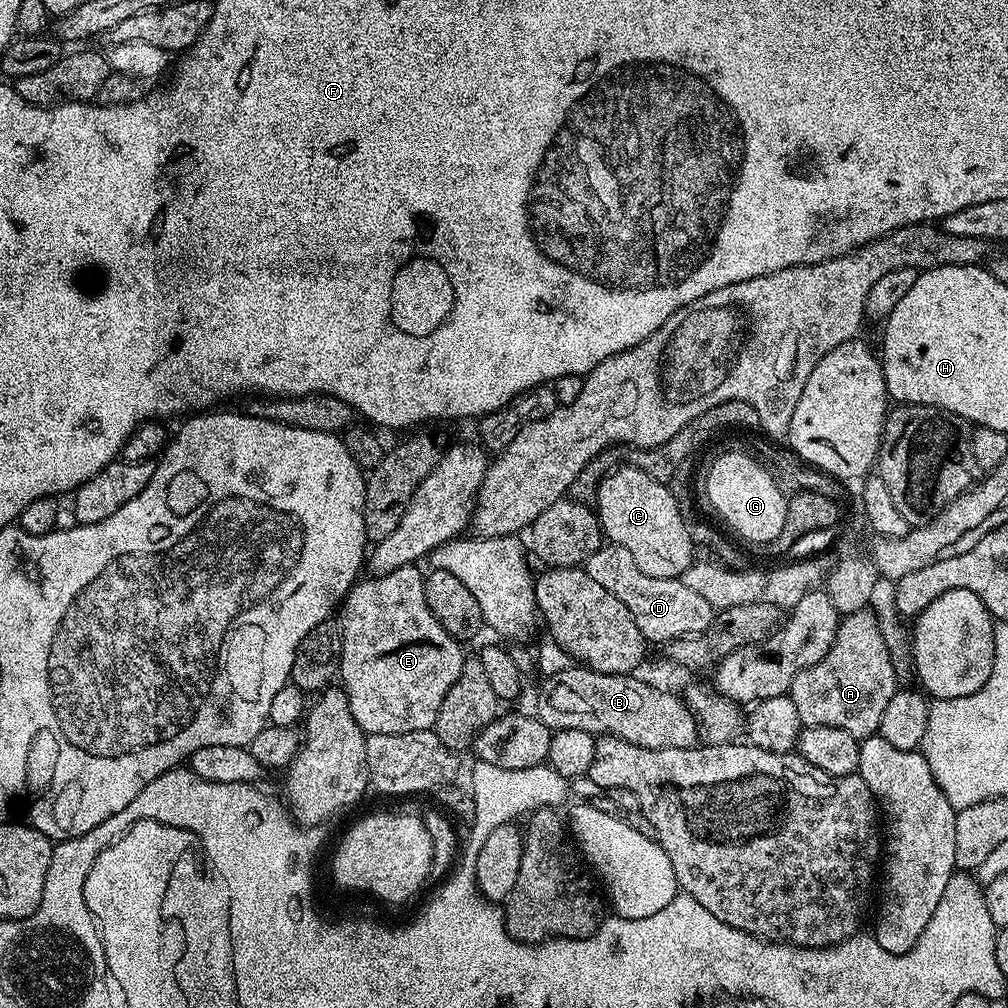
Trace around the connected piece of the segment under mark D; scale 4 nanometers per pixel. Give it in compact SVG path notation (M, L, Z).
M605 543L597 552L590 554L582 567L590 574L590 578L594 578L594 582L610 590L610 594L614 594L614 598L618 598L618 602L630 610L645 641L652 643L653 640L664 646L673 640L683 640L685 636L698 634L712 624L714 610L710 602L704 601L695 590L690 590L683 579L652 578L644 574L635 565L633 555L623 546Z

